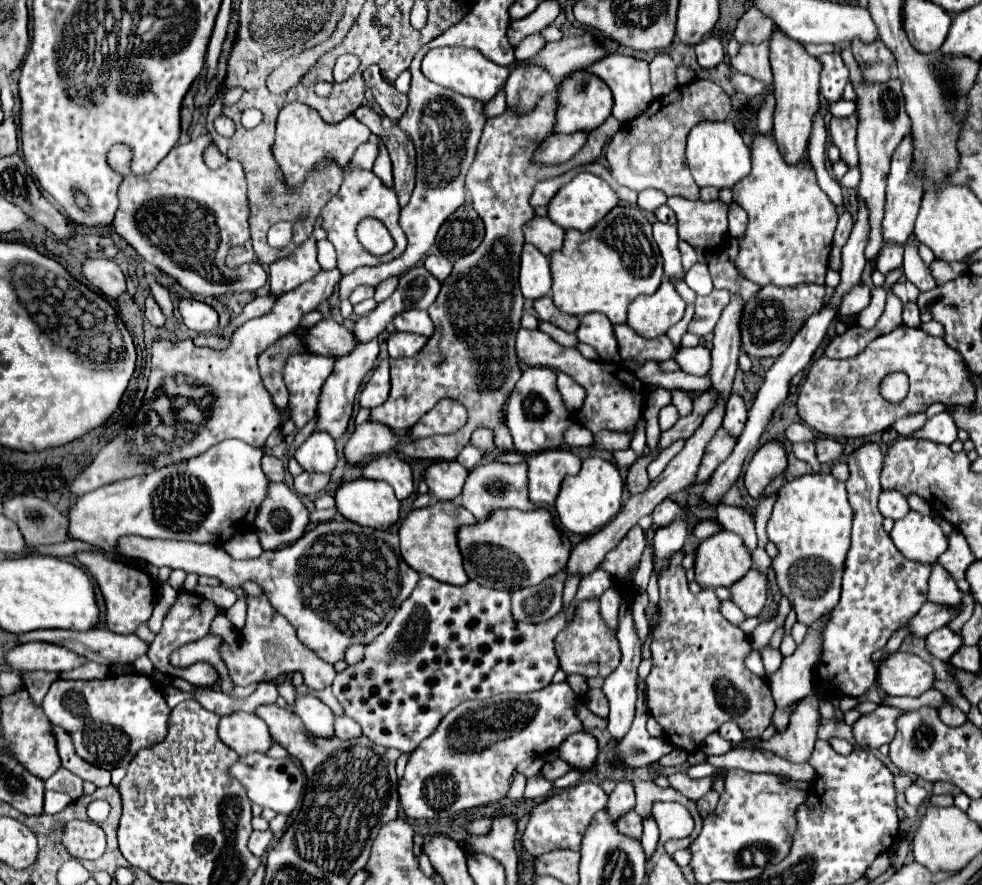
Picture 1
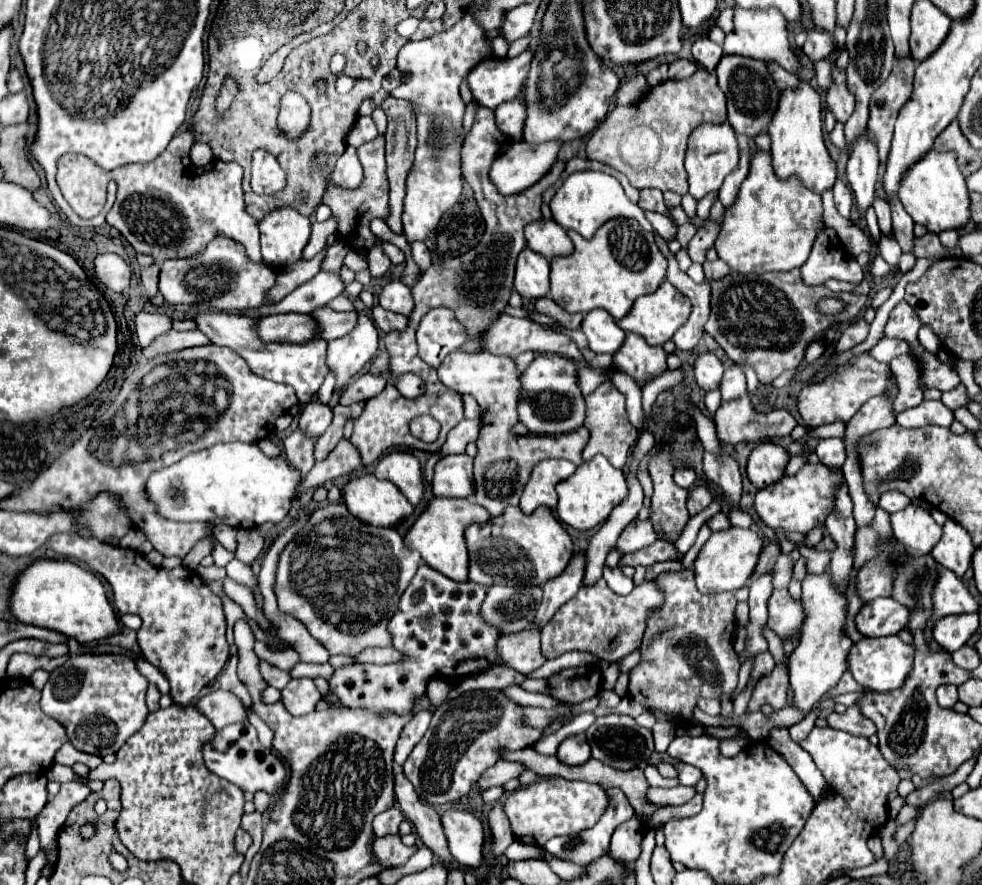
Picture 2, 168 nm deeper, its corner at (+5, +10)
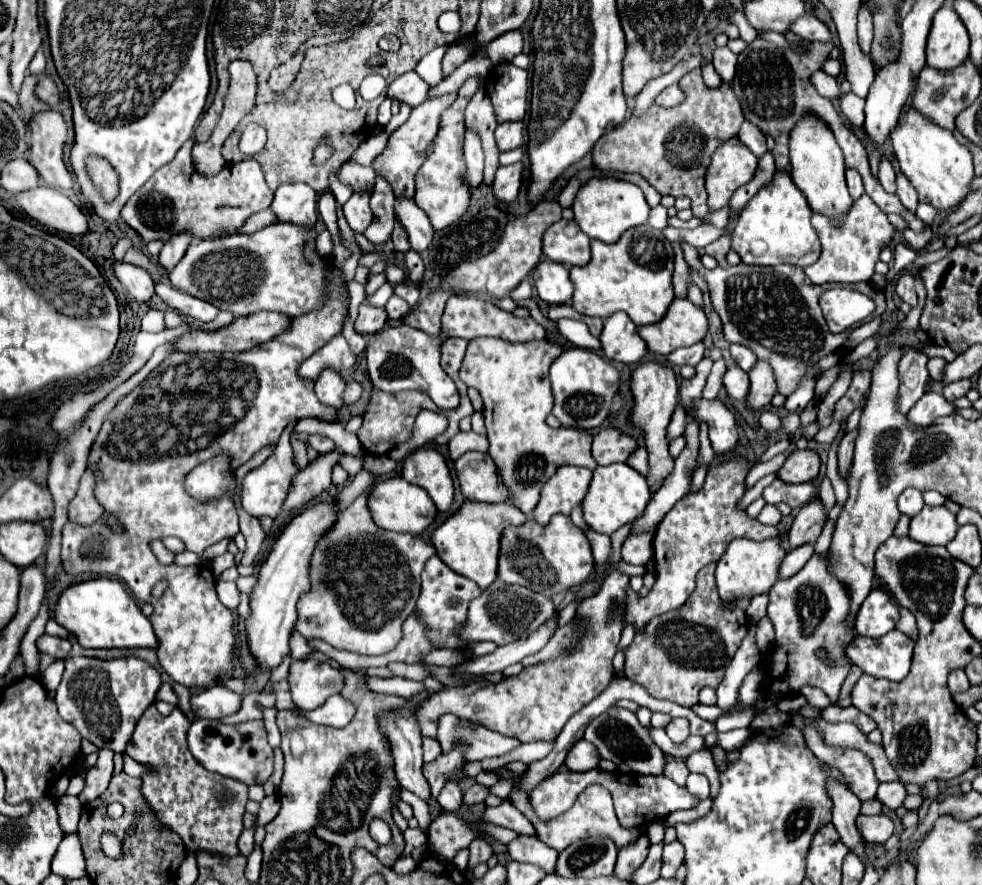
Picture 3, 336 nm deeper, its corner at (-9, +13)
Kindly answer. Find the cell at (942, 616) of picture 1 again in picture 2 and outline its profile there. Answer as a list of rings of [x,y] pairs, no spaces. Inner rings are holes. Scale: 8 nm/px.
[[[877,598],[869,606],[861,606],[855,622],[863,636],[889,636],[907,628],[909,616],[909,608],[893,598]]]

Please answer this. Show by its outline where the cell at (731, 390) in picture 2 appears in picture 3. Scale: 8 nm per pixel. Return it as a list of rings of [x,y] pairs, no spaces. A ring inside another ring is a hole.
[[[733,343],[733,345],[729,347],[729,351],[731,351],[733,361],[735,361],[743,371],[751,371],[751,367],[753,367],[755,361],[757,361],[757,357],[755,357],[755,353],[753,353],[749,347]]]

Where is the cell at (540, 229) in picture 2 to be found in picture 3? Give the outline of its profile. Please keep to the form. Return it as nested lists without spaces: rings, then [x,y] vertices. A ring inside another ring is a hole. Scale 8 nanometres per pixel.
[[[565,219],[553,223],[543,237],[543,253],[547,259],[563,263],[563,265],[587,265],[591,259],[589,239],[577,229],[573,235],[567,231],[569,223]]]

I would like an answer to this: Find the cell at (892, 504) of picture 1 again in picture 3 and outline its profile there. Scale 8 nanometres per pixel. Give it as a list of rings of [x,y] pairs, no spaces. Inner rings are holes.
[[[905,489],[899,495],[899,511],[907,517],[915,517],[923,509],[923,497],[917,489]]]

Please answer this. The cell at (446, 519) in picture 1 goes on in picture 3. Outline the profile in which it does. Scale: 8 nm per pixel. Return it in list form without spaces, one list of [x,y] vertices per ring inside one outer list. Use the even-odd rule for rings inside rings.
[[[465,501],[461,509],[451,515],[441,527],[433,533],[433,545],[437,555],[447,563],[455,573],[475,581],[481,589],[487,589],[497,579],[497,561],[499,561],[499,539],[509,525],[523,525],[527,515],[521,513],[513,503],[499,503],[495,507],[483,507],[483,503]]]

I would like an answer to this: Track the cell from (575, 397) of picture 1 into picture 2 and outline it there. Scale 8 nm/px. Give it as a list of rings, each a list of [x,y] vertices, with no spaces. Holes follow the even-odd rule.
[[[585,366],[585,368],[577,370],[577,386],[579,386],[583,396],[591,394],[597,388],[597,384],[601,380],[605,380],[605,378],[611,378],[611,372],[599,370],[599,368],[591,368],[591,366]]]

